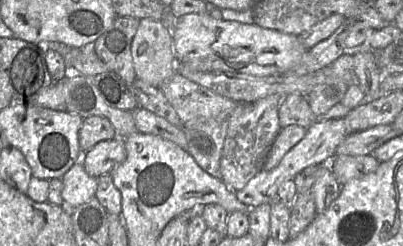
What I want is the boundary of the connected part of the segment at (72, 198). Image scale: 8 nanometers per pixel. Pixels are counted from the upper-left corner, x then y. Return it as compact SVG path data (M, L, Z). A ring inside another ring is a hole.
M82 158L77 161L61 178L63 182L63 207L71 210L95 196L97 178L85 171Z

